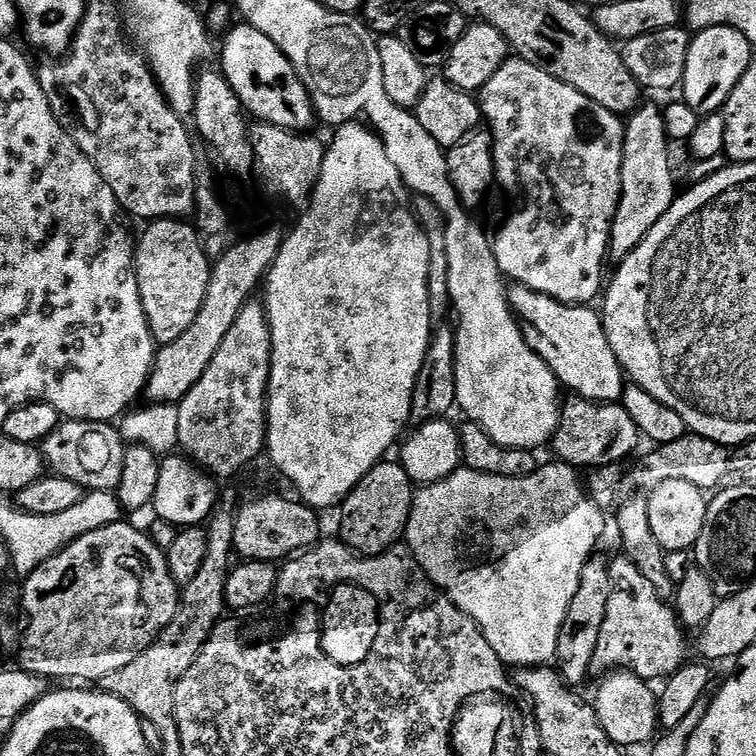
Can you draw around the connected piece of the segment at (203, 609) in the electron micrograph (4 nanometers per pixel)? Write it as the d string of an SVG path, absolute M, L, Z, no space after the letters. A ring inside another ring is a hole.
M220 564L216 572L209 571L207 567L198 570L192 581L182 588L182 607L176 617L156 635L156 641L134 662L126 662L126 666L106 674L98 682L99 691L106 694L114 694L114 698L122 698L141 720L154 722L158 726L158 734L168 736L180 736L178 734L178 722L176 721L176 707L174 706L174 694L178 682L194 666L202 646L210 638L210 634L216 629L217 624L226 616L224 603L224 591L228 581L229 565Z

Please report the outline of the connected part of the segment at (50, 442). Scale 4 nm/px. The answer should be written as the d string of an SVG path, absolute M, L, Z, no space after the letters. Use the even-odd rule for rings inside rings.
M65 419L42 442L47 464L55 475L78 482L88 492L110 492L122 482L122 462L126 441L111 423Z

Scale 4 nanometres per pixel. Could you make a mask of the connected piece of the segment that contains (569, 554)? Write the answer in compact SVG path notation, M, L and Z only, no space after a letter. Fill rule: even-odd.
M551 462L537 467L534 474L529 476L495 476L485 472L475 472L473 468L459 467L454 474L437 484L421 487L412 498L412 513L406 529L406 545L413 552L414 558L421 564L422 570L445 595L449 596L456 605L482 630L486 642L498 654L498 658L506 666L516 668L535 668L548 666L555 661L558 650L558 634L562 630L562 622L566 622L566 614L570 610L570 602L574 602L574 594L578 594L578 582L582 578L582 570L586 562L591 560L597 551L596 543L604 532L605 509L600 508L588 495L585 485L578 477L577 469L571 464Z

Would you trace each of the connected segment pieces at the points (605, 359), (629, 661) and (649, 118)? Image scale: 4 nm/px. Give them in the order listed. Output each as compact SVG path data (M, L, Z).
M517 283L507 289L507 294L526 342L554 370L569 393L595 400L597 404L611 404L623 397L626 373L606 338L604 321L595 307L564 304Z
M621 559L620 576L618 572L610 594L608 613L598 634L598 650L594 650L592 672L607 674L613 670L627 670L649 682L673 676L686 663L684 635L686 629L673 605L659 596L634 562Z
M648 102L641 103L635 112L627 117L624 125L624 162L622 164L622 190L616 217L612 223L612 243L610 252L613 257L623 258L640 243L646 234L670 210L676 201L678 187L672 177L672 160L668 157L670 137L664 125L664 112Z

